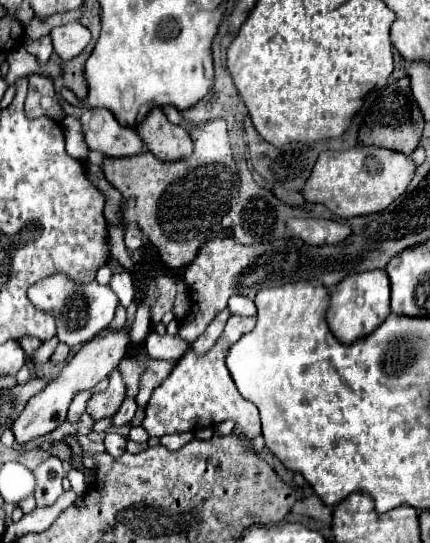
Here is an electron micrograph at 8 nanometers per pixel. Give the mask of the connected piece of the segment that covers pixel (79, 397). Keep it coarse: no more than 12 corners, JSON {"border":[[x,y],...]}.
{"border":[[85,389],[73,397],[69,407],[69,421],[77,421],[85,413],[85,401],[91,393]]}

